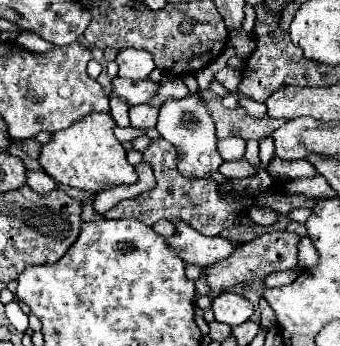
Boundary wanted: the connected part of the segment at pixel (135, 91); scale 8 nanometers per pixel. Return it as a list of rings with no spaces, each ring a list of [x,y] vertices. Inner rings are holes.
[[[120,77],[112,79],[112,93],[118,95],[122,101],[126,101],[130,107],[140,105],[150,97],[154,97],[156,89],[158,89],[158,83],[152,83],[148,79],[144,81],[124,81]]]

